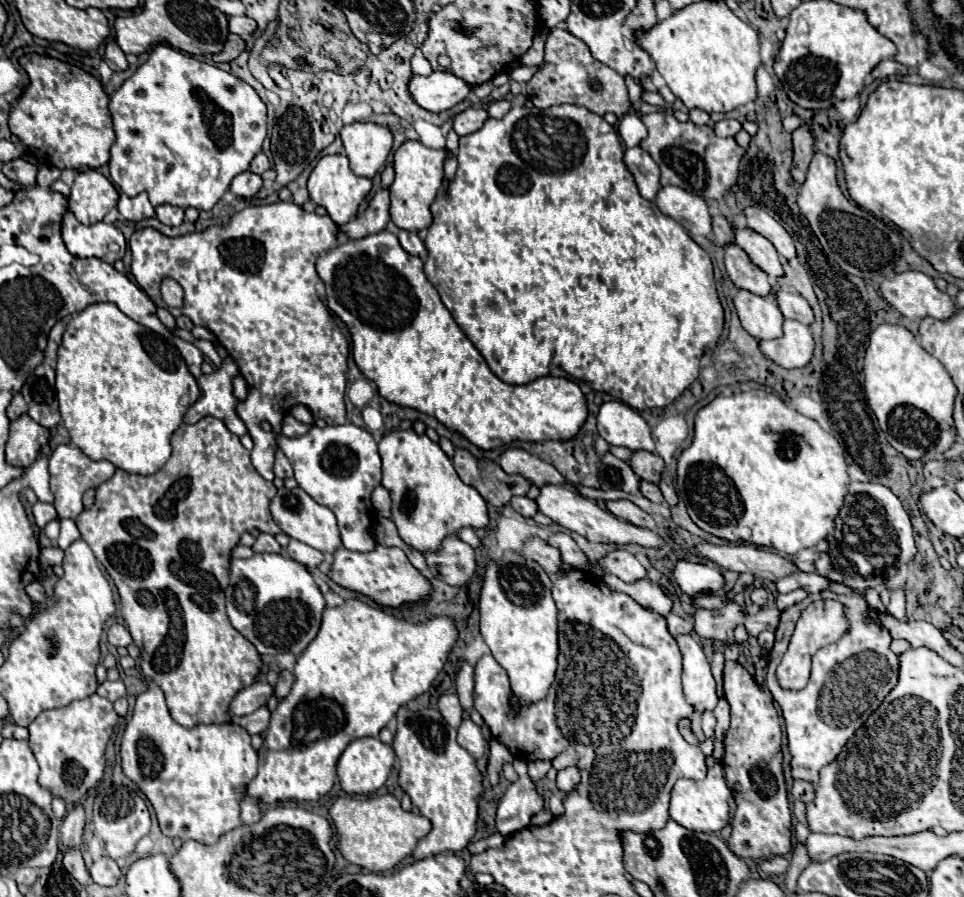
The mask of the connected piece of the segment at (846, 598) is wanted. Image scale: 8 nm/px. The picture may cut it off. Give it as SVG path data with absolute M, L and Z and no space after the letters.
M824 591L822 597L832 597L848 605L850 631L836 643L826 645L812 657L812 675L804 689L786 691L774 681L774 667L766 669L766 685L774 695L774 701L782 707L786 719L788 747L792 753L792 777L818 783L818 771L832 763L842 751L846 741L856 729L878 709L884 697L894 689L898 681L900 661L890 651L890 633L874 621L876 609L870 607L860 593L836 595Z

